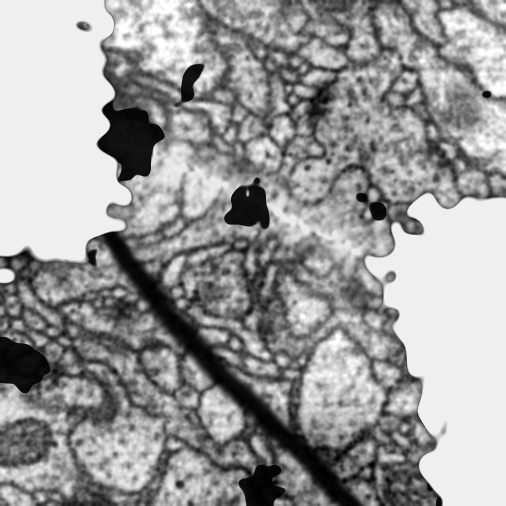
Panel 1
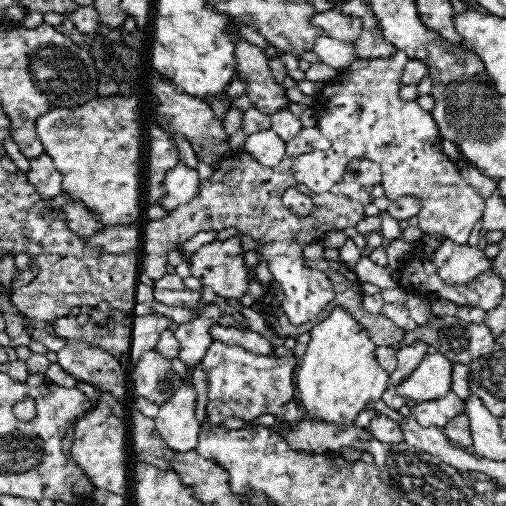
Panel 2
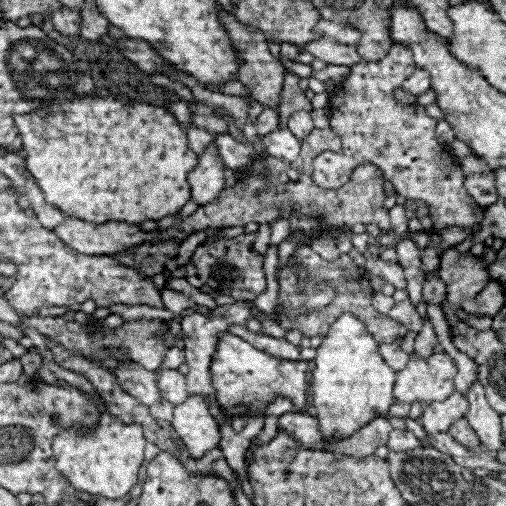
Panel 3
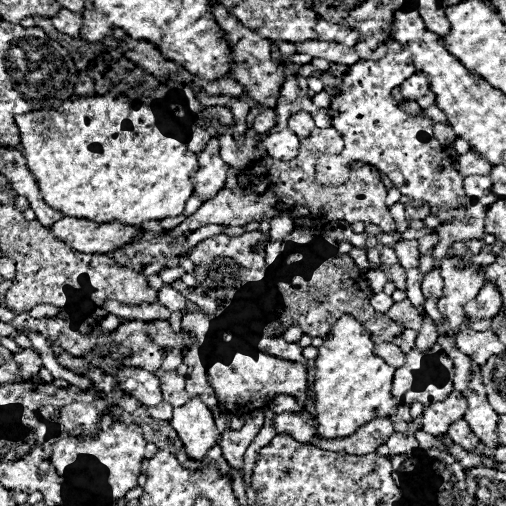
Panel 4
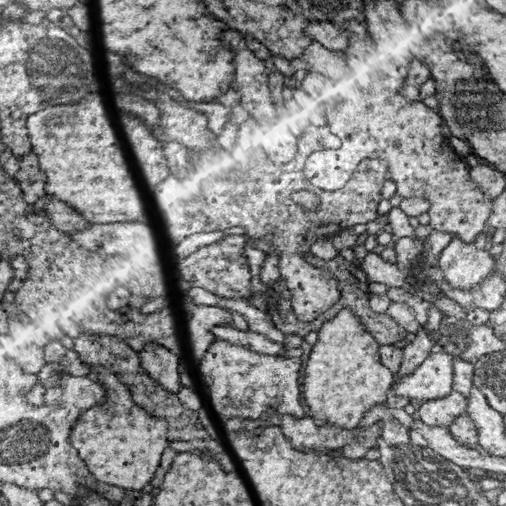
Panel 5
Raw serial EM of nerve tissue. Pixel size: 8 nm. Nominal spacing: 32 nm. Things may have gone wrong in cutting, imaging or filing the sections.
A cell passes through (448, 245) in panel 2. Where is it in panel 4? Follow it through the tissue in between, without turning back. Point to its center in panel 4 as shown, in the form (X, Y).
(461, 287)

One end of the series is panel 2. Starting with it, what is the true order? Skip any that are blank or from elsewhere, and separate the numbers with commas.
2, 5, 1, 3, 4

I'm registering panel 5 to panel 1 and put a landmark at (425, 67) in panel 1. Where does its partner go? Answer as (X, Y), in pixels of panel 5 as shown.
(435, 62)

